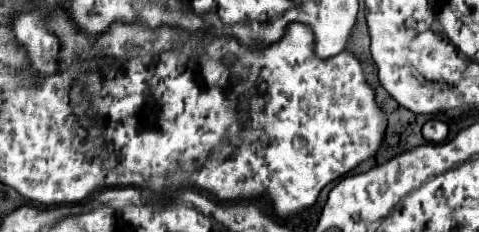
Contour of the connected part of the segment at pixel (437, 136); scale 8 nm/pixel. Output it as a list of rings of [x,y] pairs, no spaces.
[[[427,120],[423,124],[423,136],[427,142],[443,142],[447,138],[447,124],[441,120]]]

